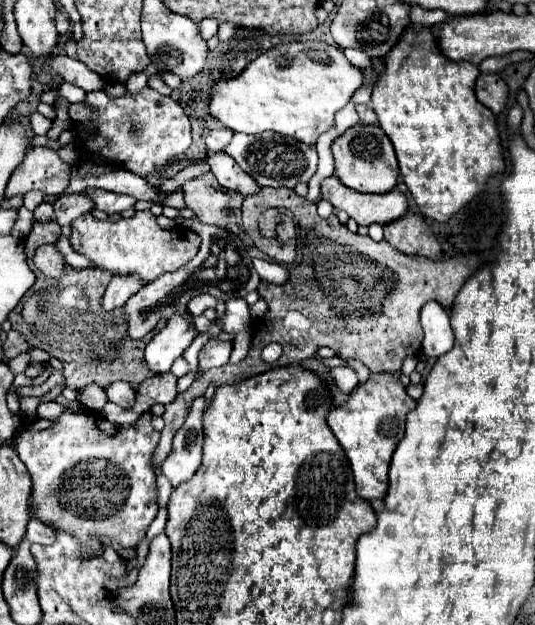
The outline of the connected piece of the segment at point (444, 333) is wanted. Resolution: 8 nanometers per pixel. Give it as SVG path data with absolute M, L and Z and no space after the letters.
M427 302L421 310L421 324L425 332L423 354L429 358L439 358L453 348L453 330L449 324L449 314L437 302Z

